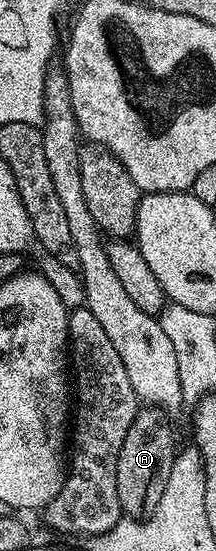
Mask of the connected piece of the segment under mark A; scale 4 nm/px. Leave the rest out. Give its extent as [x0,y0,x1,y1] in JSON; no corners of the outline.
[117,407,177,518]

